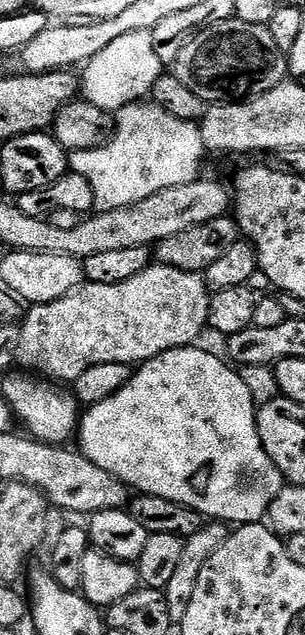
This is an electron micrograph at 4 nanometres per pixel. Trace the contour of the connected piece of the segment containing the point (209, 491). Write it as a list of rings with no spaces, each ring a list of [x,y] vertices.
[[[194,345],[180,347],[172,353],[160,355],[149,360],[148,363],[140,364],[139,369],[134,370],[133,378],[127,381],[127,385],[123,389],[119,389],[117,395],[107,397],[107,401],[103,401],[84,412],[83,425],[78,426],[75,432],[76,442],[81,442],[79,444],[80,450],[87,458],[93,460],[95,465],[107,469],[107,473],[114,475],[120,483],[125,484],[134,492],[163,497],[167,501],[175,501],[179,505],[195,509],[199,514],[212,517],[226,525],[262,522],[263,517],[269,514],[271,501],[275,501],[279,476],[276,467],[269,462],[269,455],[266,451],[261,450],[261,438],[259,437],[259,429],[255,425],[255,404],[251,393],[247,393],[238,372],[236,370],[229,371],[230,364],[225,363],[221,363],[221,359],[217,355],[205,355],[201,345]]]

